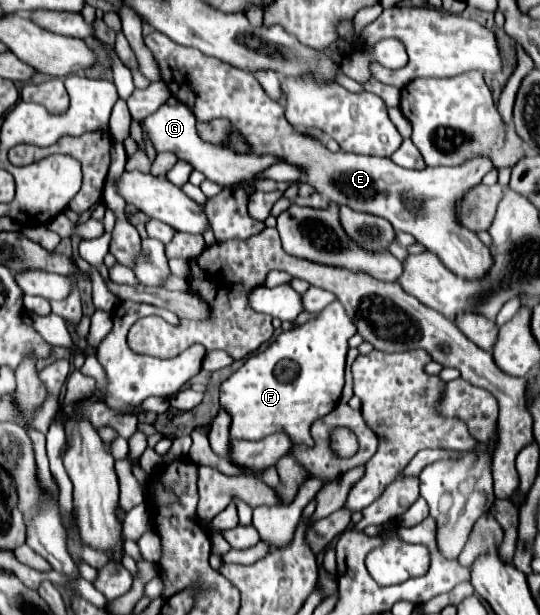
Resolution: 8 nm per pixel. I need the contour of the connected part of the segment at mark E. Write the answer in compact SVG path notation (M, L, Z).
M152 32L144 40L146 40L146 46L152 50L152 54L162 70L162 80L168 84L168 90L172 92L172 96L178 98L180 102L184 102L194 112L194 116L198 120L208 122L214 118L228 118L234 124L234 128L248 140L248 144L252 146L252 154L276 154L276 156L282 156L288 164L302 166L306 172L304 182L314 186L330 202L346 204L358 212L370 212L370 214L386 218L394 226L394 230L412 234L420 244L424 244L430 252L434 252L448 270L452 270L460 278L470 278L470 280L482 278L482 274L486 274L486 270L490 270L490 262L494 262L490 250L478 240L478 236L474 232L462 228L456 220L458 200L466 194L466 190L480 184L486 172L494 170L494 164L490 162L490 158L486 158L486 156L470 158L470 162L462 162L462 166L452 166L452 168L442 166L442 168L406 170L406 168L394 164L390 158L348 154L344 150L332 154L322 142L308 138L300 130L292 128L288 124L288 120L284 118L284 108L278 106L278 102L272 100L262 90L262 86L256 82L256 78L252 74L246 74L246 70L238 70L236 66L218 62L218 58L204 56L202 52L198 52L194 48L178 46L162 32Z

